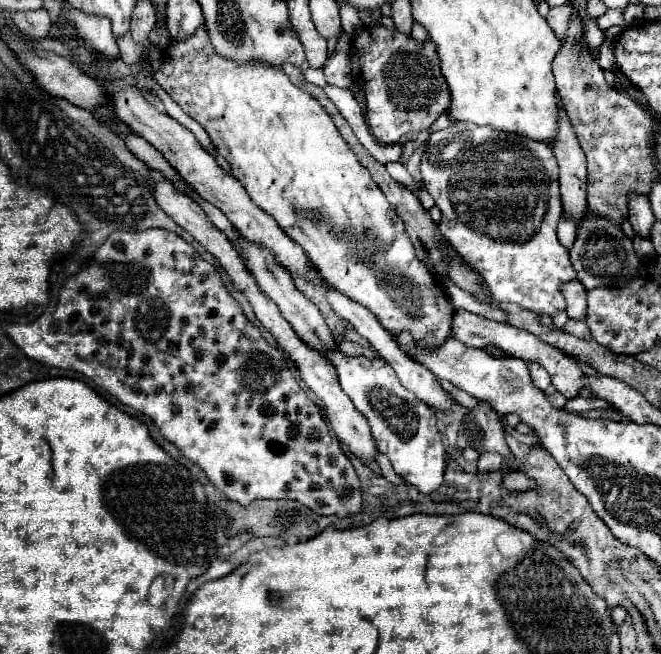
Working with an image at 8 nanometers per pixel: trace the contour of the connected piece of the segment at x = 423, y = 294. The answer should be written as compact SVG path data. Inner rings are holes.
M200 27L190 39L174 43L164 51L164 65L154 73L154 81L162 85L186 115L206 129L250 199L270 213L280 229L304 249L332 289L368 307L390 333L410 331L422 347L440 347L440 343L450 337L454 307L434 283L428 267L416 259L402 219L392 211L380 187L376 187L354 151L342 139L326 109L312 95L290 83L282 69L264 67L264 63L238 65L216 55L206 29Z

